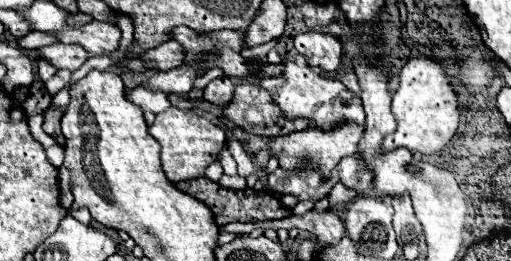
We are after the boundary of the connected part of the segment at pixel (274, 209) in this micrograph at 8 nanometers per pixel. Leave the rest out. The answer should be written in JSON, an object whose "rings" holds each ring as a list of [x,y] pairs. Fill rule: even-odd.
{"rings":[[[196,178],[196,180],[186,180],[176,184],[184,194],[190,194],[192,198],[204,202],[212,212],[214,212],[214,220],[218,226],[224,226],[228,222],[262,222],[262,220],[280,220],[290,216],[292,212],[288,208],[284,208],[280,204],[280,200],[272,194],[272,192],[256,192],[256,190],[226,190],[220,184],[208,180],[208,178]]]}

